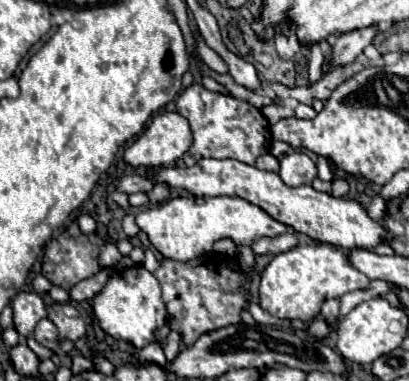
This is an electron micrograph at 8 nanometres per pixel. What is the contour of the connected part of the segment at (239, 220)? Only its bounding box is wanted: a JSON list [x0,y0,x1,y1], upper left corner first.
[135,196,288,262]

